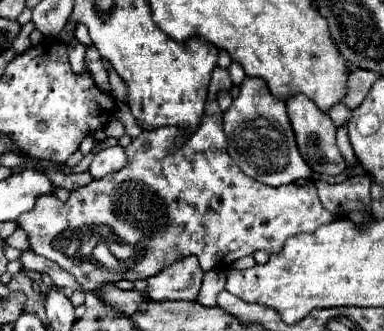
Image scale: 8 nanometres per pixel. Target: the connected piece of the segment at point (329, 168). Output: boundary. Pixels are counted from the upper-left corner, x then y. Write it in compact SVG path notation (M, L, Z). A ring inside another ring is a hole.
M294 94L286 100L286 110L288 110L288 118L296 136L296 144L298 150L302 154L302 158L308 162L308 166L318 172L318 174L342 174L346 170L346 160L340 154L338 146L336 146L336 126L330 120L330 116L326 112L322 112L316 102L312 102L308 96L304 94Z

